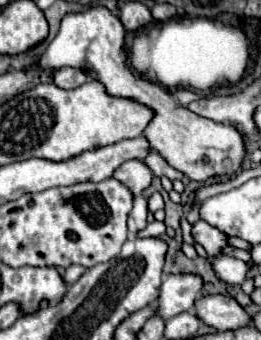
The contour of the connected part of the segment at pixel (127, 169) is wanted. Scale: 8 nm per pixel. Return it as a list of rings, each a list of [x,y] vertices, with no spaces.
[[[127,160],[125,164],[121,164],[121,168],[117,168],[117,172],[113,172],[113,178],[131,188],[135,196],[141,196],[143,190],[151,186],[153,172],[143,160]]]

